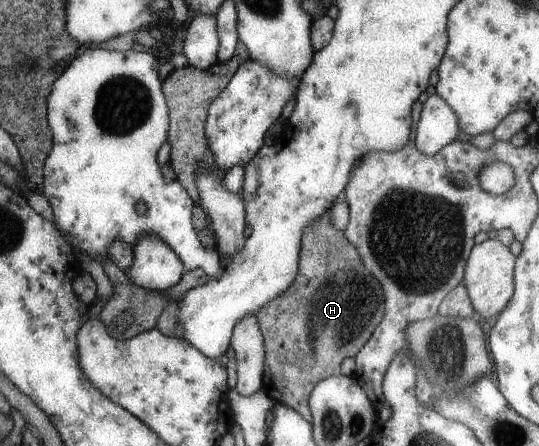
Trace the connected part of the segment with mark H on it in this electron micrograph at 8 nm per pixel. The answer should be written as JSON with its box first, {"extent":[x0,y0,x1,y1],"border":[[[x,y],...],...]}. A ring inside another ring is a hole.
{"extent":[257,210,385,422],"border":[[[330,210],[316,218],[304,231],[302,251],[299,259],[299,274],[278,298],[268,300],[257,313],[258,326],[264,341],[263,389],[276,403],[290,406],[312,422],[312,411],[308,406],[314,388],[330,376],[340,375],[340,362],[359,354],[367,340],[375,334],[376,327],[384,318],[385,291],[379,280],[364,268],[363,258],[356,246],[348,240],[346,232],[334,228]]]}

